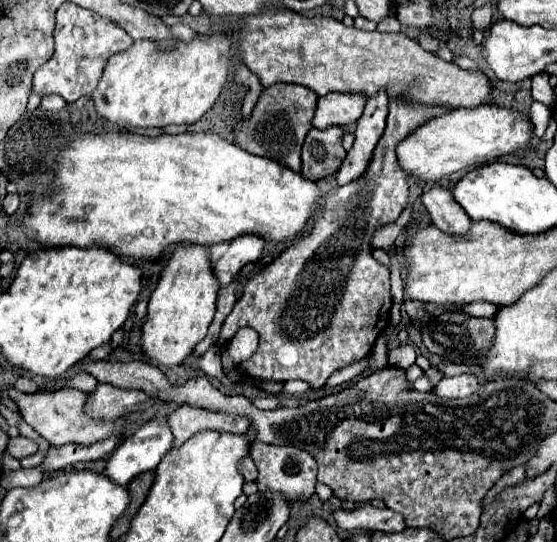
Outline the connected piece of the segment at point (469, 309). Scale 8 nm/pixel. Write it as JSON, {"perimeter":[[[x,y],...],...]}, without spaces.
{"perimeter":[[[477,301],[477,303],[473,303],[473,305],[461,305],[459,309],[465,311],[465,313],[469,313],[469,315],[477,315],[477,317],[489,317],[489,319],[493,319],[499,307],[493,307],[491,303],[485,303],[485,301]]]}

